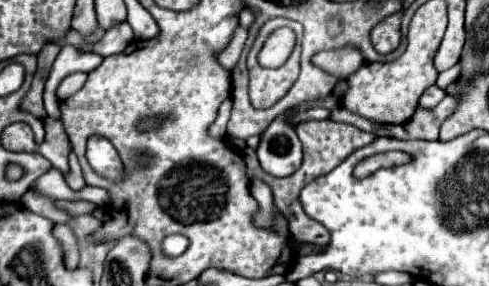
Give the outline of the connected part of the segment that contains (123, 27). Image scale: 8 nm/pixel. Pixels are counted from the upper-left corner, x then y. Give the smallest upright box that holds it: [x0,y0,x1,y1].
[79,21,133,57]

